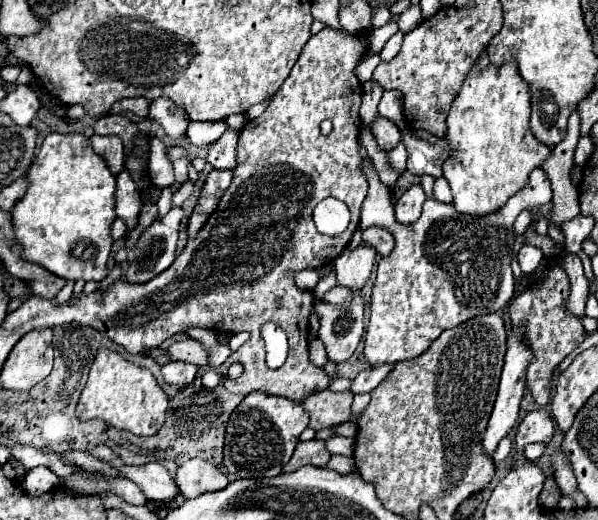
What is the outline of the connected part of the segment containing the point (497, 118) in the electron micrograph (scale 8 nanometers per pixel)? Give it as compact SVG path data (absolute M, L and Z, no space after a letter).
M516 60L502 66L472 66L446 120L452 156L444 164L444 178L452 188L452 206L458 212L486 216L500 210L510 196L526 186L530 170L550 156L550 148L542 146L530 130L530 112L530 88L520 78Z

